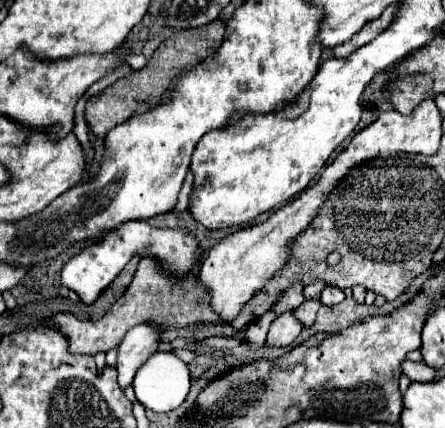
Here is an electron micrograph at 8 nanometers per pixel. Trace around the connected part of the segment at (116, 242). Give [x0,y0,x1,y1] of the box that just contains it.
[62,221,202,305]

